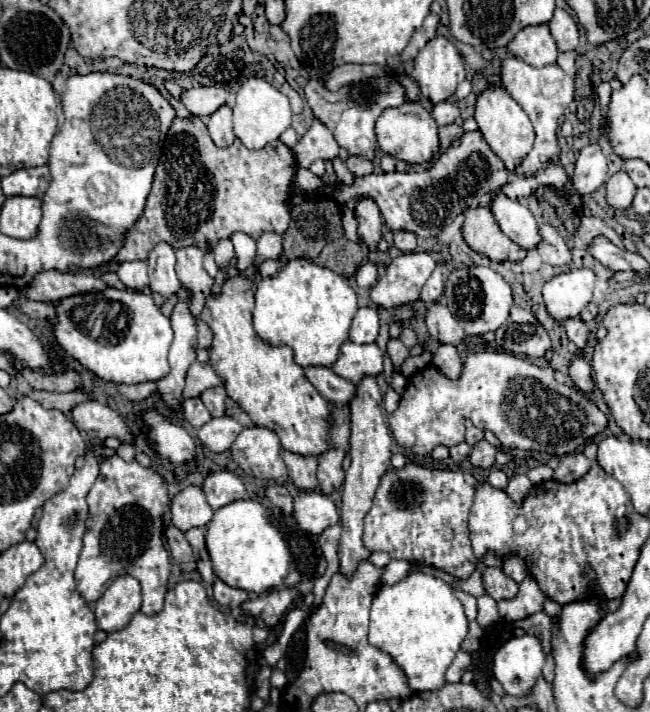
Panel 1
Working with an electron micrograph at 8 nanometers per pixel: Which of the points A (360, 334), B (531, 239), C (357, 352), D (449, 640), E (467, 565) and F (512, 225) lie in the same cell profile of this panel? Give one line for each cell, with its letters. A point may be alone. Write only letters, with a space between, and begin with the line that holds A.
A
B F
C
D
E

